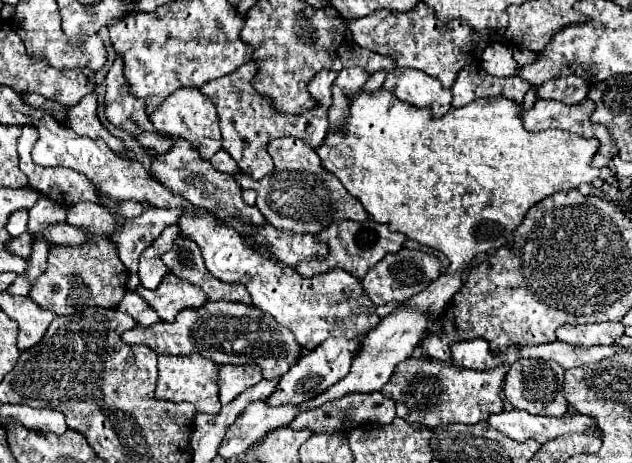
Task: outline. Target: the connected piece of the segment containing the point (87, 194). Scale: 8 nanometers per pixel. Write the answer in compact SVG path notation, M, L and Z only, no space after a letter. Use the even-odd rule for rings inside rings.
M25 125L23 126L17 144L19 168L21 172L29 178L29 186L33 186L33 188L39 190L41 194L45 194L47 198L51 198L53 202L63 204L63 206L71 206L71 204L83 202L83 200L93 200L93 202L105 204L105 206L111 208L111 210L117 208L117 202L109 202L107 198L99 198L95 186L91 186L91 182L87 182L87 178L83 178L83 174L77 174L75 170L67 170L67 168L43 168L43 166L33 164L33 160L31 160L31 148L33 148L33 142L35 142L37 138L39 138L37 128L33 128L31 125Z

